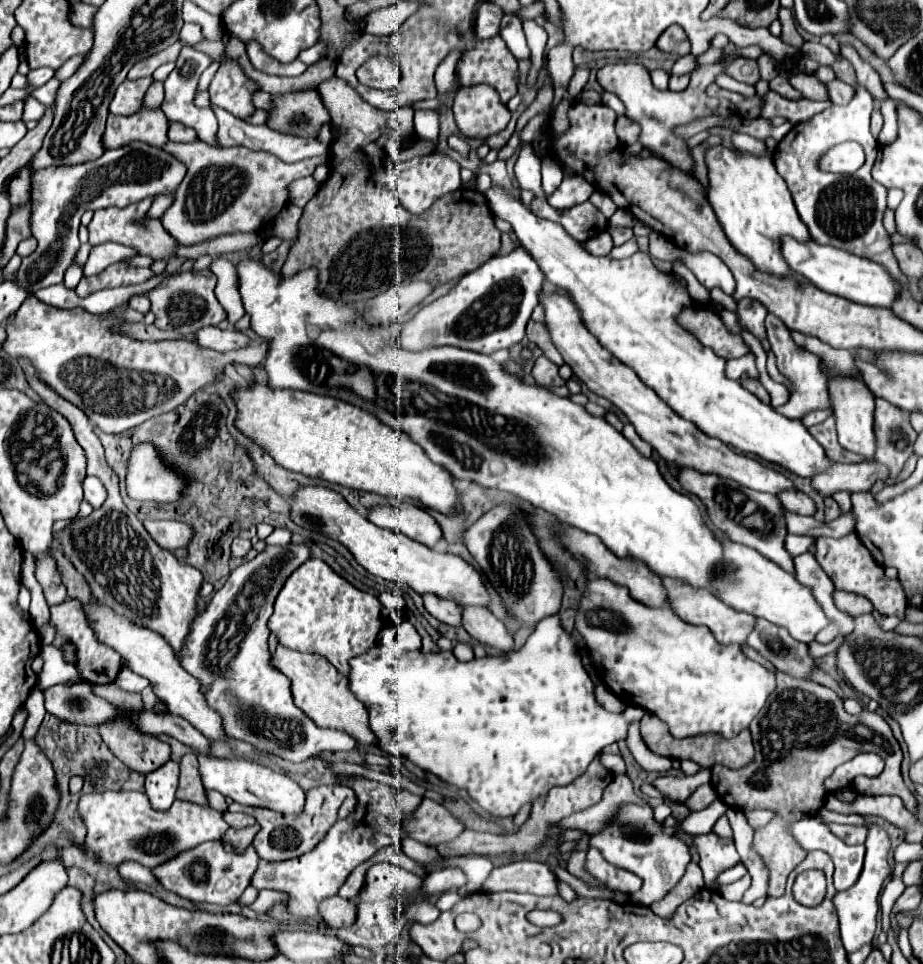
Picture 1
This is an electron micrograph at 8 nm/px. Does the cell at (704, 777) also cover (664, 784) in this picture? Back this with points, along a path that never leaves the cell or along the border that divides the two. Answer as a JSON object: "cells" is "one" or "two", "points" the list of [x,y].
{"cells":"one","points":[[671,781]]}

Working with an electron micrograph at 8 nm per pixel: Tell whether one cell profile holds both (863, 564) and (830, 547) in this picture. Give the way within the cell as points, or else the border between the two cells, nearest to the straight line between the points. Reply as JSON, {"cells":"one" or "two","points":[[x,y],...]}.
{"cells":"one","points":[[848,552]]}

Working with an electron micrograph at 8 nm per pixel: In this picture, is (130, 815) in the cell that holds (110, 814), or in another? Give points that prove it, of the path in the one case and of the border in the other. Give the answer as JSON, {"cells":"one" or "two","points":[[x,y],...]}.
{"cells":"one","points":[[120,815]]}

